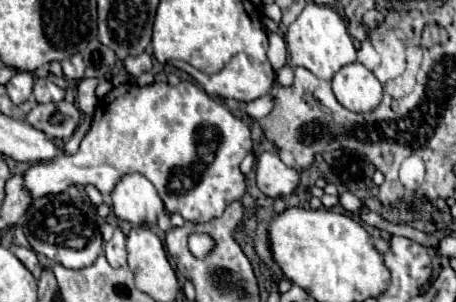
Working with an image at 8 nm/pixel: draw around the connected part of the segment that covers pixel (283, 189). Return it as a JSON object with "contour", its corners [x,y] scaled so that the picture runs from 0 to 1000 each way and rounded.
{"contour":[[[581,503],[564,523],[564,616],[581,649],[638,649],[656,603],[656,570],[625,550],[607,510]]]}

